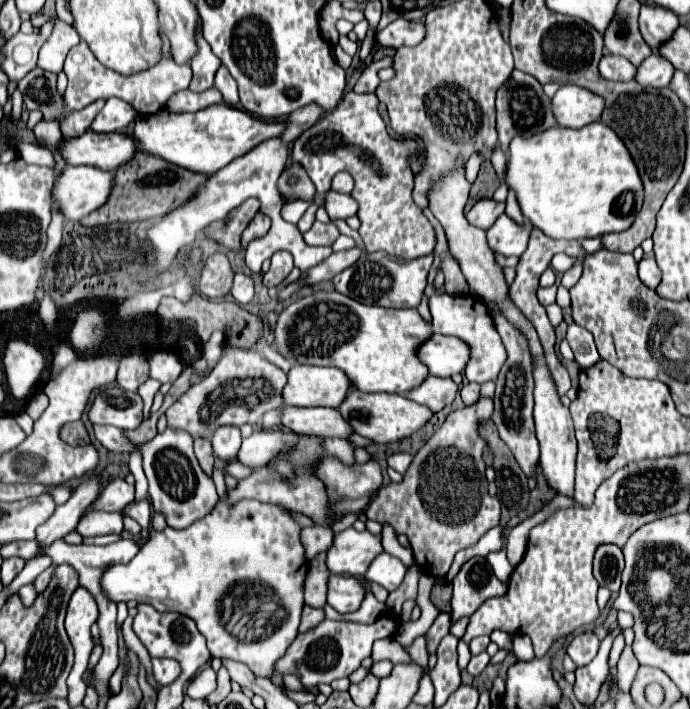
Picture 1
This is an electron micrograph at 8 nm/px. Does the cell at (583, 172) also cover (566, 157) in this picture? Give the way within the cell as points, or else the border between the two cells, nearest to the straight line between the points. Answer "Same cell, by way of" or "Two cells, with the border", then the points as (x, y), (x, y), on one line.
Same cell, by way of (575, 166)

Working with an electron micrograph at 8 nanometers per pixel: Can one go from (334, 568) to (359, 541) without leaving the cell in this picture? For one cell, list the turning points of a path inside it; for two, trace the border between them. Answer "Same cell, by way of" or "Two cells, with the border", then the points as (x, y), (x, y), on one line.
Same cell, by way of (347, 554)

